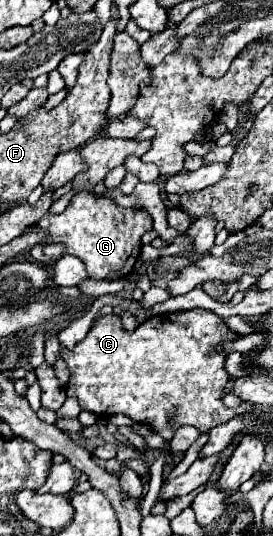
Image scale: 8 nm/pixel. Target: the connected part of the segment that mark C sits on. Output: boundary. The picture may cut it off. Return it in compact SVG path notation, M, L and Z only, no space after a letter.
M205 309L155 315L141 323L133 333L123 329L117 315L105 315L87 333L87 337L75 345L75 349L61 351L61 357L71 371L67 395L79 397L81 409L91 411L97 417L111 417L117 413L129 415L135 423L149 425L165 441L171 441L175 431L183 425L193 425L201 435L207 435L213 427L255 409L253 403L241 403L235 409L223 405L227 385L225 343L235 339L237 335L225 325L225 321Z

